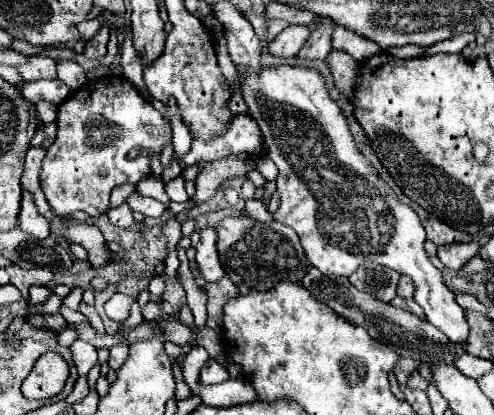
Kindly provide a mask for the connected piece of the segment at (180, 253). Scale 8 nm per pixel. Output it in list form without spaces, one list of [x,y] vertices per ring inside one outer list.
[[[177,246],[177,257],[181,261],[177,269],[177,277],[181,277],[181,283],[187,291],[187,305],[195,317],[197,327],[205,327],[207,321],[207,293],[195,283],[195,277],[189,269],[189,259],[187,259],[186,250]]]

